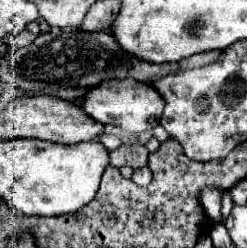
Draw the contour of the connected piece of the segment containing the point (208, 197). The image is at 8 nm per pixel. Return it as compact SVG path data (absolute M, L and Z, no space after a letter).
M204 188L200 200L202 200L202 208L206 208L206 216L214 218L216 222L220 222L220 204L222 204L222 196L226 194L226 190L216 190L216 188Z

